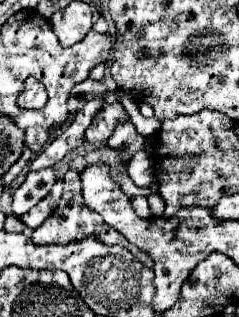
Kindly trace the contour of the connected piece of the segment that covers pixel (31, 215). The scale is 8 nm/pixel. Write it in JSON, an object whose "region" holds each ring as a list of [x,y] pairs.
{"region":[[[57,182],[57,184],[53,186],[53,190],[49,192],[47,198],[43,198],[37,206],[33,206],[27,214],[23,214],[23,216],[21,216],[21,222],[27,224],[29,228],[41,226],[41,224],[53,214],[55,206],[59,204],[59,198],[61,198],[61,182]]]}

